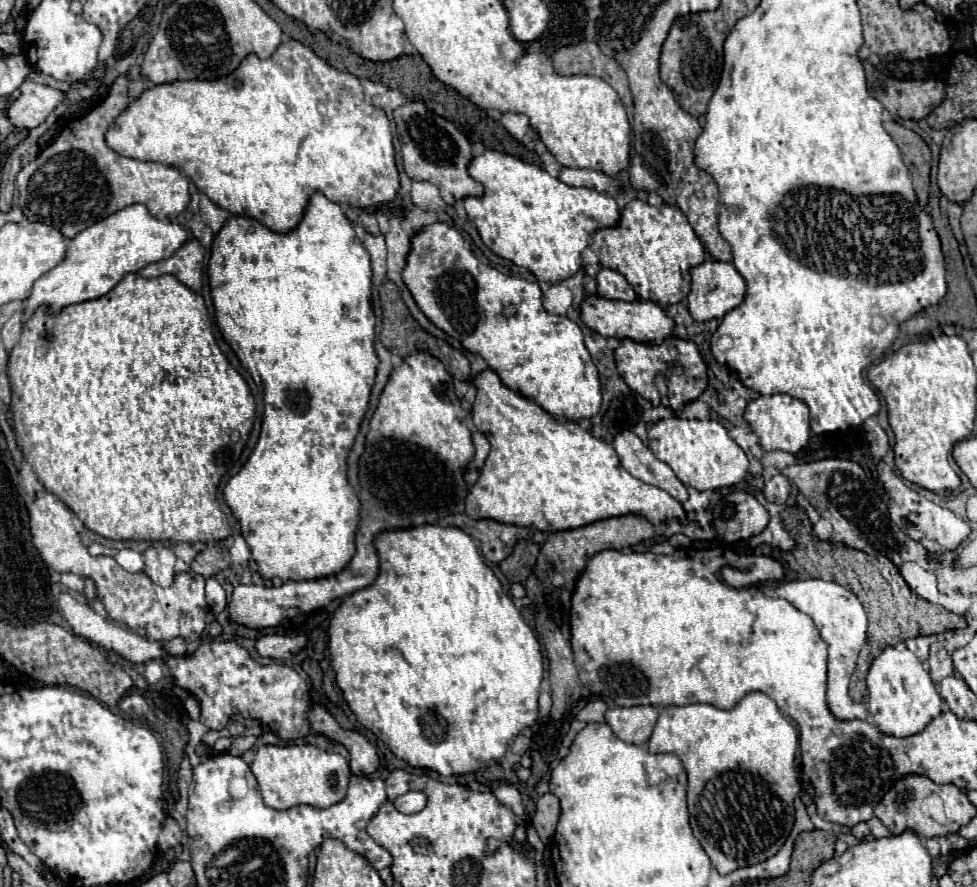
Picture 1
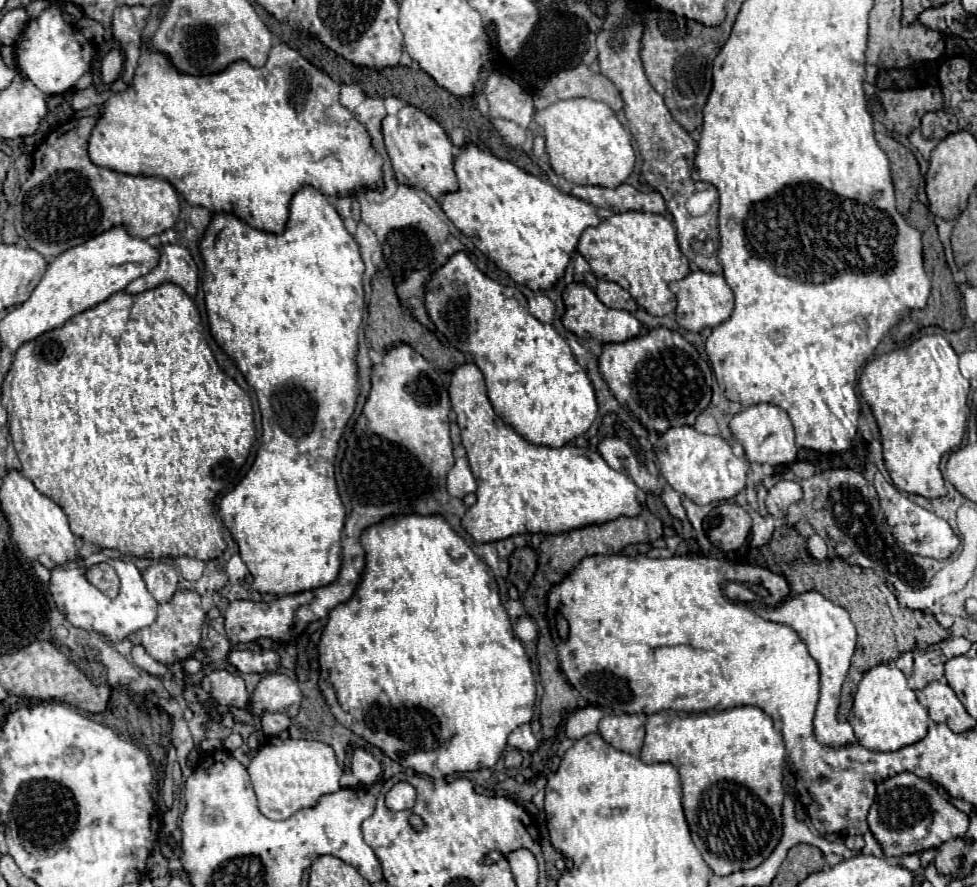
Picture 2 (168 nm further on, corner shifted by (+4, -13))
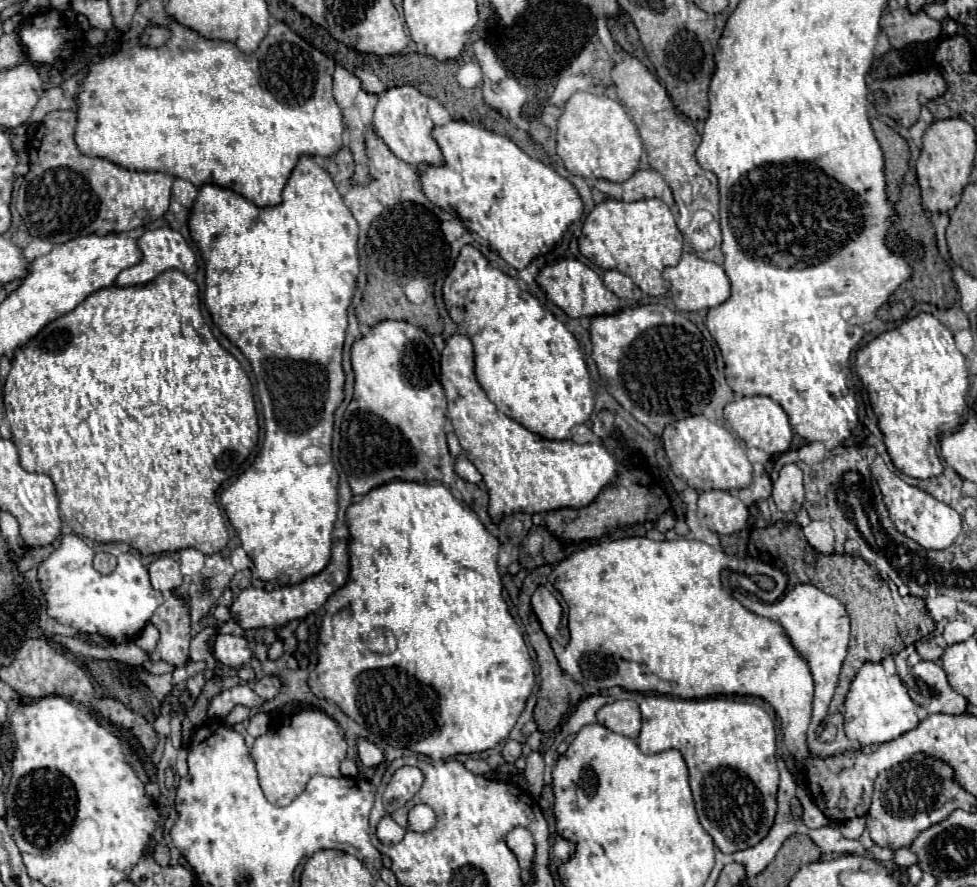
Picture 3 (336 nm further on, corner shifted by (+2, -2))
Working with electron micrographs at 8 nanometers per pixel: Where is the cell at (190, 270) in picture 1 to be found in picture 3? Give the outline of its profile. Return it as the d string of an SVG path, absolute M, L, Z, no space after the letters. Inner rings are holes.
M157 228L157 230L147 230L139 240L137 240L141 252L143 252L143 260L137 264L137 266L131 266L127 270L123 270L119 276L117 276L117 286L137 286L137 284L147 284L151 282L157 274L165 272L165 270L181 270L185 272L187 276L195 274L197 272L197 262L195 262L195 254L193 250L189 248L189 244L185 242L185 238L171 230L171 228Z

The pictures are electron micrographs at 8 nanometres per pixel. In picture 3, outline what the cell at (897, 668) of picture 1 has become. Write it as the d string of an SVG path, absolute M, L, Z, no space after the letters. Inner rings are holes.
M865 662L851 682L851 690L845 698L845 734L849 740L857 740L861 746L883 744L899 738L901 734L917 728L917 704L911 700L899 674L885 676L883 664Z

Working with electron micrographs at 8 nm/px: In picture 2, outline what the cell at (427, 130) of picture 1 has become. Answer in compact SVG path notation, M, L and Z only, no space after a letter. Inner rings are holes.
M405 105L397 115L387 115L383 119L381 131L397 183L423 189L433 199L439 199L449 191L457 191L457 177L453 171L453 145L437 121L433 121L415 105Z

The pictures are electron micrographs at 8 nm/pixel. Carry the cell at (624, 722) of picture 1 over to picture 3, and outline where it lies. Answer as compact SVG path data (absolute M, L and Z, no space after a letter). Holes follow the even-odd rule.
M619 700L603 706L597 712L597 722L609 730L637 740L641 732L641 712L635 700Z

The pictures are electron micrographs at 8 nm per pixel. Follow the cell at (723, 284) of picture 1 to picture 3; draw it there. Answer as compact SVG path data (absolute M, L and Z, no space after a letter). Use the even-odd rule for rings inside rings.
M693 252L683 254L683 258L677 266L665 268L663 278L671 282L671 298L673 298L673 304L677 306L677 310L681 310L681 312L697 312L697 310L705 310L705 308L715 308L715 306L723 304L731 294L731 284L729 284L729 278L727 278L723 266L701 260Z

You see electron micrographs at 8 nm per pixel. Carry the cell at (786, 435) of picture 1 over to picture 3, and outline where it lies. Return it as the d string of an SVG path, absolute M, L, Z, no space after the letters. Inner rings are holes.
M749 396L749 398L739 398L739 400L729 402L725 406L725 420L731 424L731 428L737 432L737 436L743 442L745 454L749 456L748 460L753 468L753 476L766 474L764 464L769 461L769 456L783 454L791 448L793 430L789 424L789 416L781 408L781 404L777 404L769 396Z

